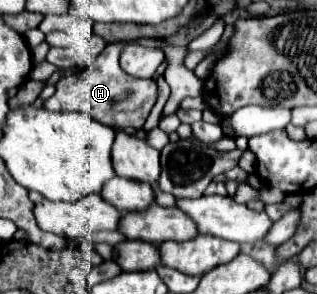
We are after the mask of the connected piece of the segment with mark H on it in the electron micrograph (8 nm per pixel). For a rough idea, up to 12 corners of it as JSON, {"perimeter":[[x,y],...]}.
{"perimeter":[[107,44],[45,102],[105,126],[141,130],[155,80],[135,80]]}

